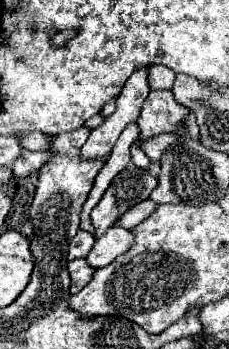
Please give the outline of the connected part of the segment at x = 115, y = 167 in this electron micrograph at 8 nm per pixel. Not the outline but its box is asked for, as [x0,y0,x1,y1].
[79,123,139,235]

